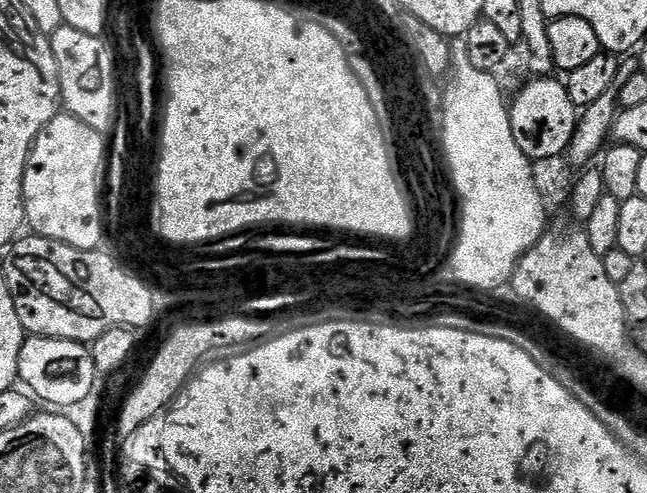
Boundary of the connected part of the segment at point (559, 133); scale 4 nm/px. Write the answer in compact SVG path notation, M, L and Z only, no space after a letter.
M532 78L529 81L529 84L517 94L516 101L513 99L510 104L510 126L514 130L514 142L518 142L518 150L522 150L522 154L526 154L531 161L551 158L554 155L563 156L574 138L578 109L571 101L564 82L558 82L556 78Z

